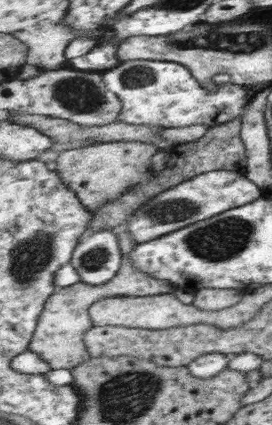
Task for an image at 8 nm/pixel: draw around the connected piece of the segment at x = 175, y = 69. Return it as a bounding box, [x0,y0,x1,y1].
[103,61,256,127]

